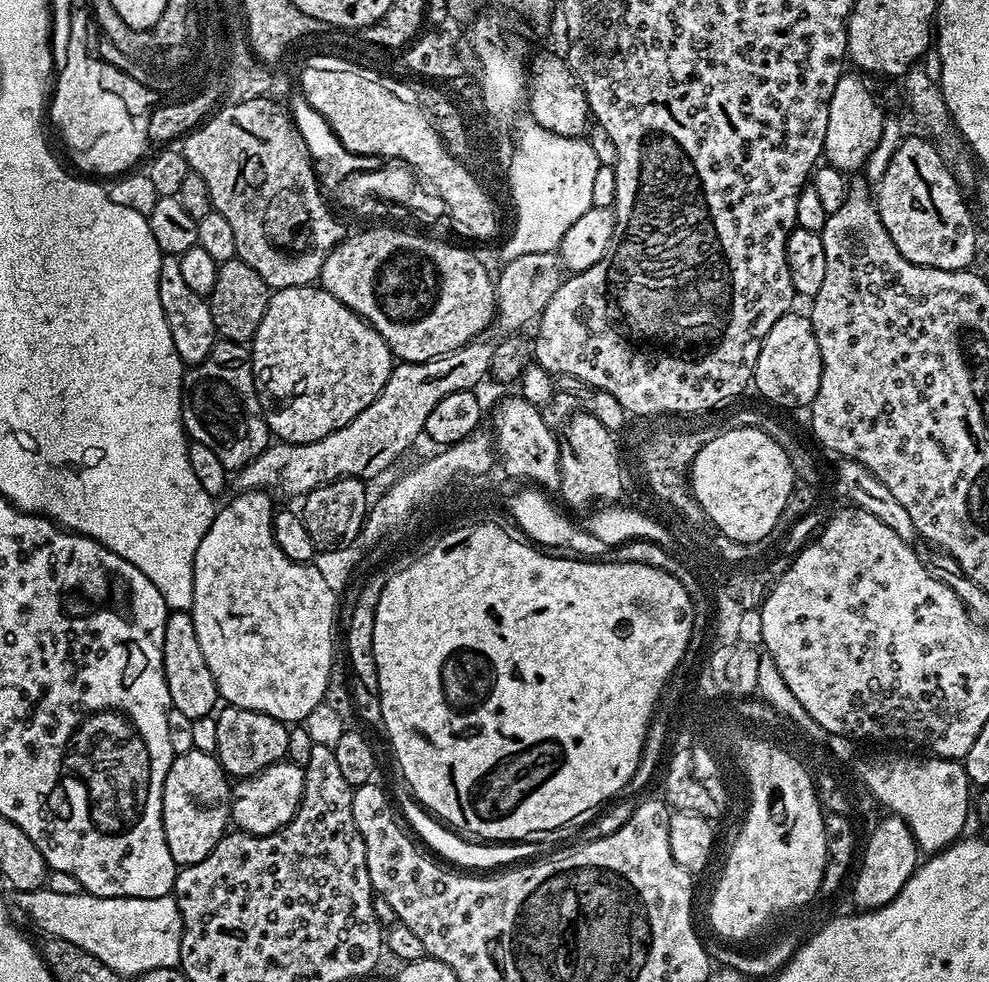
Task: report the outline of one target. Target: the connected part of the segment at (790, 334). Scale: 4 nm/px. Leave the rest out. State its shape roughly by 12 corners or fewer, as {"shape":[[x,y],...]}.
{"shape":[[786,313],[762,342],[751,383],[780,408],[818,394],[812,321]]}

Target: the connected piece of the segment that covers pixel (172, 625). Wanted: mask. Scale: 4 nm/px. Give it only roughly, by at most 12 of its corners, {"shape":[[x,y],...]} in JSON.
{"shape":[[169,611],[162,662],[173,708],[217,711],[191,611]]}

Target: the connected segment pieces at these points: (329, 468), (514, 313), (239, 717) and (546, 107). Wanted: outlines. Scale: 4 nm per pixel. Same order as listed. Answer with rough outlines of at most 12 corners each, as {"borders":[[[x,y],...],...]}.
{"borders":[[[493,341],[400,362],[382,394],[309,444],[269,443],[239,469],[256,492],[303,498],[371,481],[446,394],[489,375]],[[555,251],[507,261],[494,328],[535,321],[562,283]],[[224,706],[214,755],[229,777],[287,757],[289,725]],[[563,55],[531,57],[530,118],[583,137],[586,94]]]}

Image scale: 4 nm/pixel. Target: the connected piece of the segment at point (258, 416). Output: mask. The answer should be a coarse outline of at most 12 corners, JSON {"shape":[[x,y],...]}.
{"shape":[[249,349],[184,373],[182,422],[222,463],[264,420]]}

